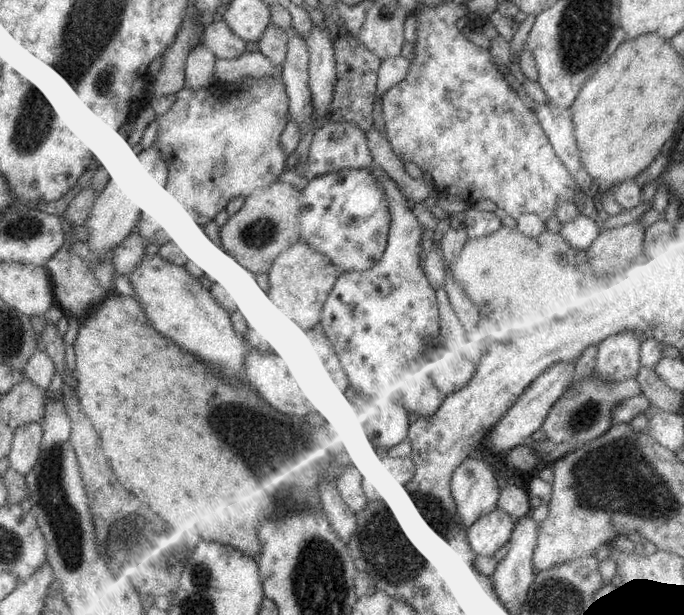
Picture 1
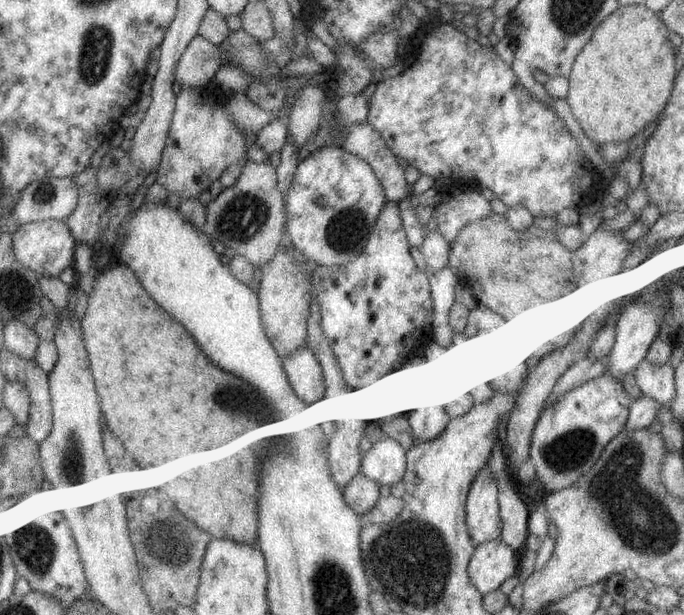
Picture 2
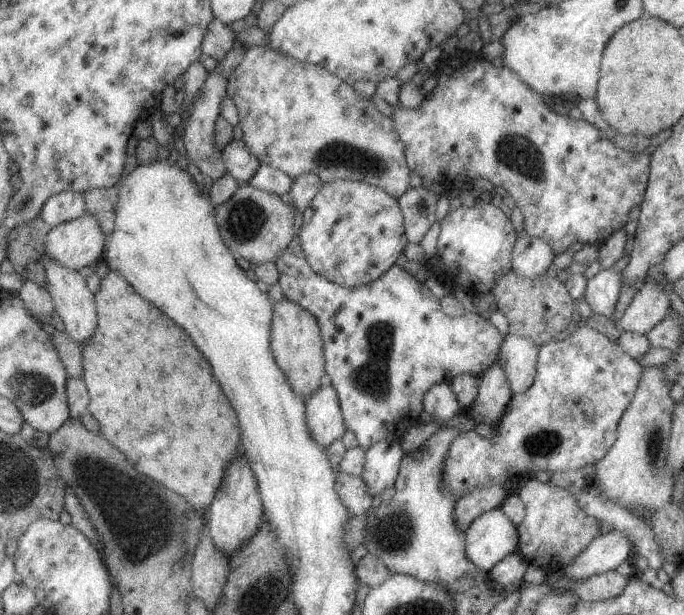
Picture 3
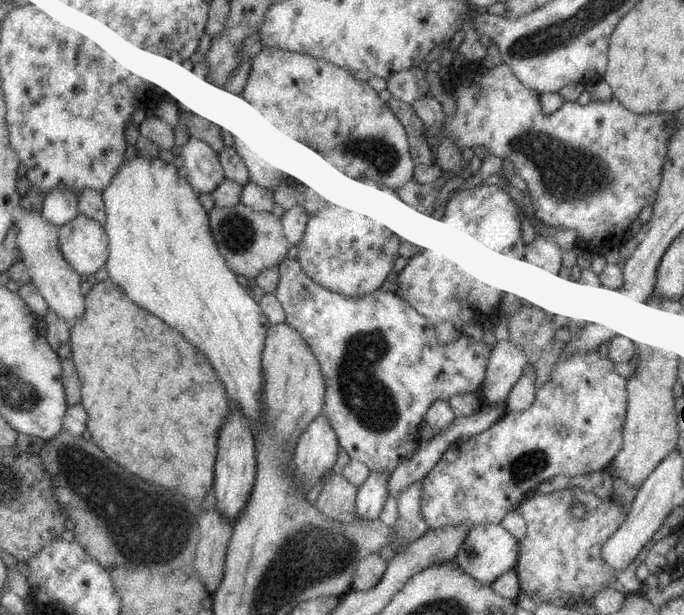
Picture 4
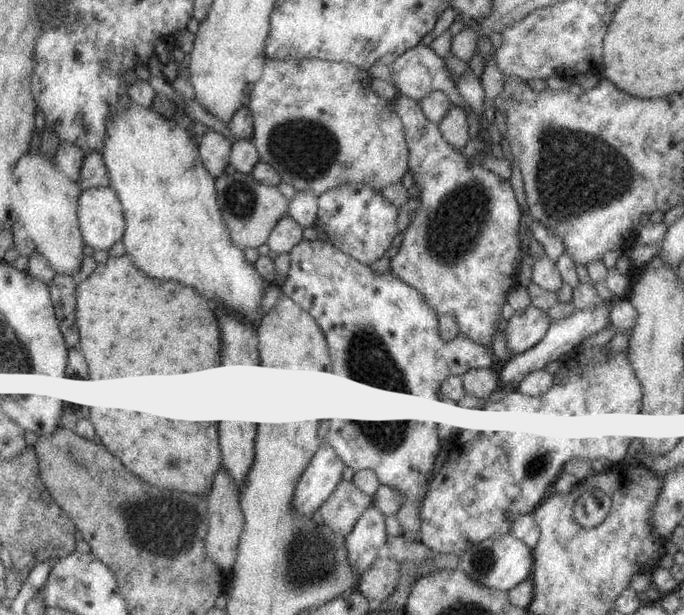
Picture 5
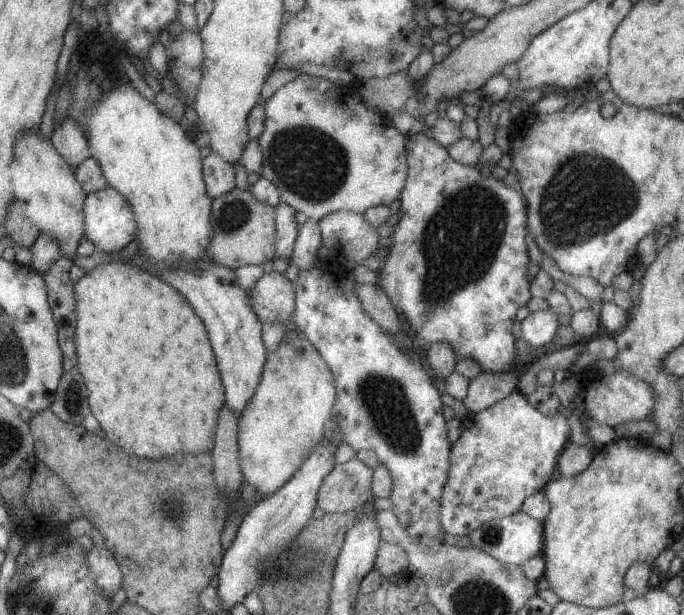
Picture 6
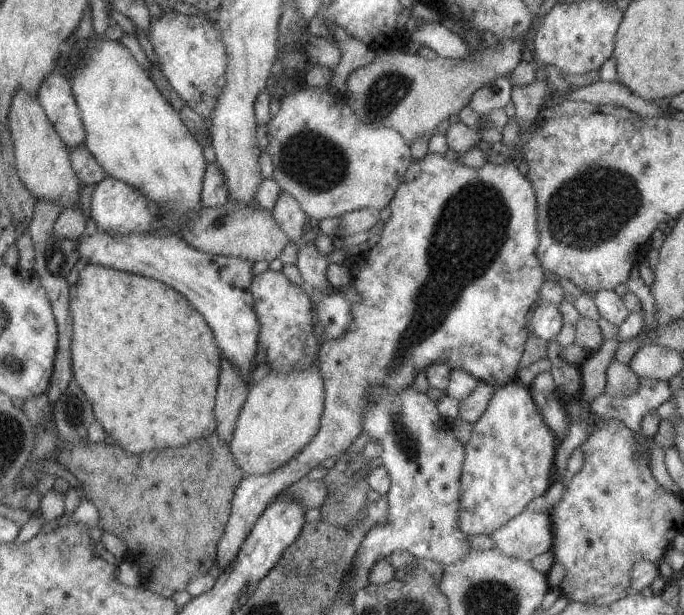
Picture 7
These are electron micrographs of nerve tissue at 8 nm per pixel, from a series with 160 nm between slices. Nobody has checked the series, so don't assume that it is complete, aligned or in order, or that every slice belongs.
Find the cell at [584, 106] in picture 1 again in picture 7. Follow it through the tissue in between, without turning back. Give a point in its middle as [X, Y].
[661, 44]

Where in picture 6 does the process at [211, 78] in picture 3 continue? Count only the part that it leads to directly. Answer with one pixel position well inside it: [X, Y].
[218, 175]

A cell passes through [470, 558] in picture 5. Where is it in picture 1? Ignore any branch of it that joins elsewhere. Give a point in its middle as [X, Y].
[488, 533]

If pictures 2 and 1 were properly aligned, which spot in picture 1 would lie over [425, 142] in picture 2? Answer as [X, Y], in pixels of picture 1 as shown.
[439, 152]

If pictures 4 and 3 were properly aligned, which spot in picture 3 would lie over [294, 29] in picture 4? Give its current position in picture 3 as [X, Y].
[288, 41]

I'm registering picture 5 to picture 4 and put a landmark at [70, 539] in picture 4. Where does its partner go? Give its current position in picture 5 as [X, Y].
[74, 544]

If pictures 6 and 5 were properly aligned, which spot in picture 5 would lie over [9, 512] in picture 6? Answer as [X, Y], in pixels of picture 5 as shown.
[8, 526]

